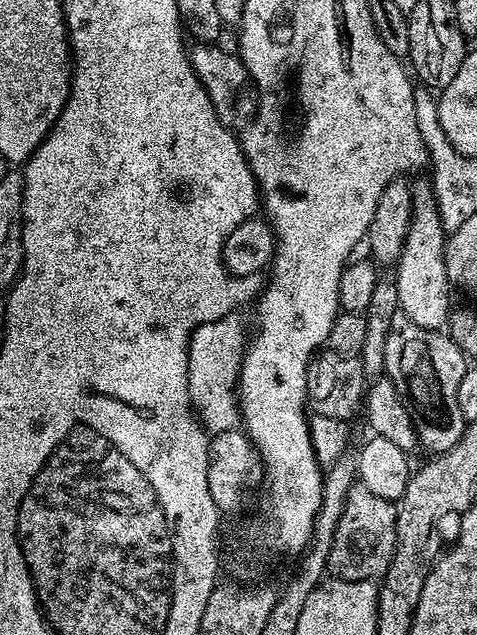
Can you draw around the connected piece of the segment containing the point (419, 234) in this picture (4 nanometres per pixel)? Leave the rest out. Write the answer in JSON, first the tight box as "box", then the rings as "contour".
{"box":[393,181,453,330],"contour":[[[430,181],[410,183],[411,187],[411,219],[409,232],[405,240],[405,248],[401,252],[397,265],[393,270],[393,280],[397,284],[399,309],[409,316],[413,324],[421,324],[421,328],[443,330],[448,325],[453,303],[451,291],[453,285],[446,270],[445,231],[439,215],[438,202],[435,199],[435,187]]]}

